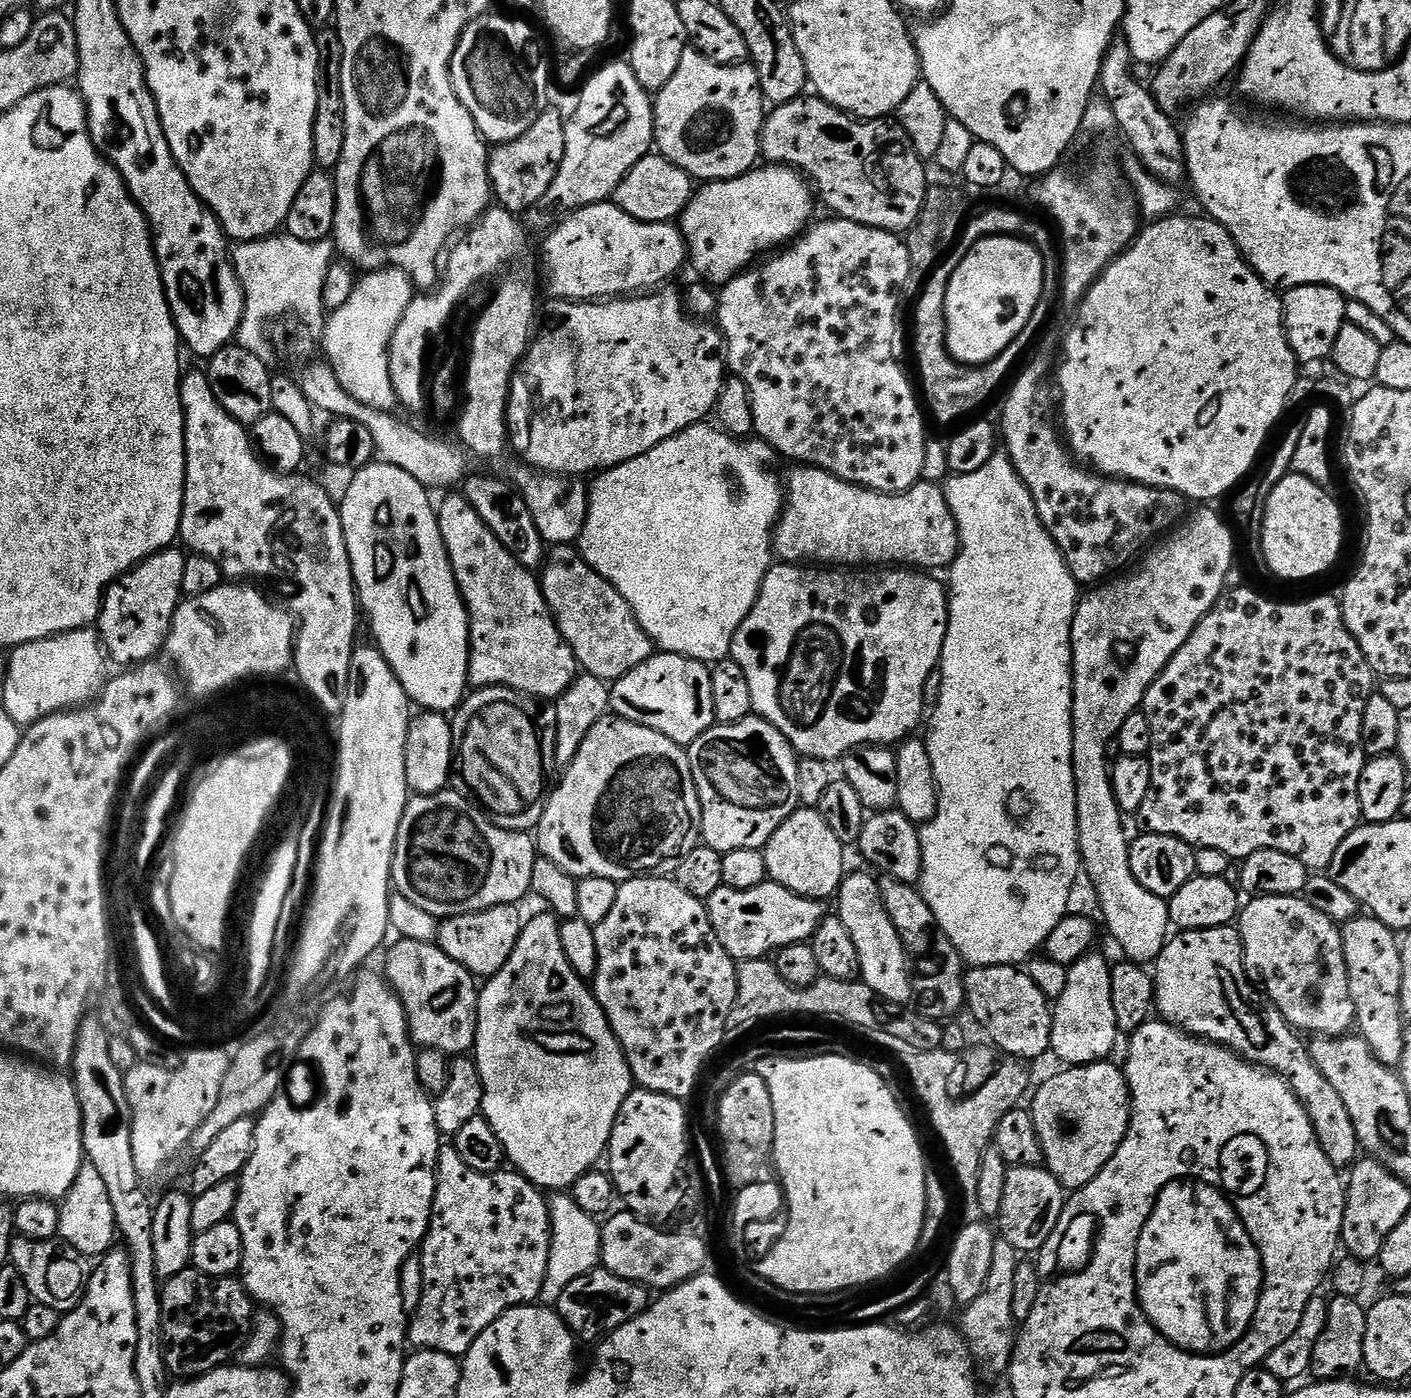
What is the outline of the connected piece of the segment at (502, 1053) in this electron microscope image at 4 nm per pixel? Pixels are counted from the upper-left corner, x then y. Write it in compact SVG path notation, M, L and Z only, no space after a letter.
M544 910L541 916L536 916L532 921L525 923L520 930L520 937L514 946L514 954L502 966L498 975L491 977L488 984L479 989L476 1002L476 1043L474 1045L474 1059L478 1066L478 1074L482 1078L484 1087L484 1107L482 1115L490 1122L494 1134L498 1134L498 1142L502 1142L507 1163L515 1171L524 1176L531 1184L541 1190L568 1190L582 1174L593 1171L596 1164L605 1159L608 1143L614 1130L614 1122L618 1118L618 1110L622 1110L622 1102L634 1090L632 1071L626 1062L624 1052L620 1048L618 1038L612 1033L612 1027L608 1025L608 1019L600 1004L596 1000L596 993L570 966L566 954L562 950L562 938L560 937L561 921L551 911Z

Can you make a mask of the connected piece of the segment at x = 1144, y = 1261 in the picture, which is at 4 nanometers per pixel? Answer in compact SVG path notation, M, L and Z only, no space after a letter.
M1191 1178L1167 1184L1158 1194L1146 1226L1142 1226L1136 1251L1136 1296L1149 1322L1174 1346L1198 1356L1214 1356L1233 1348L1247 1334L1262 1289L1260 1252L1219 1187Z

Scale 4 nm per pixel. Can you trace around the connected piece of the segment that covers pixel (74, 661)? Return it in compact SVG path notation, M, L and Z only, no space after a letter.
M91 627L19 644L7 657L8 672L2 677L2 707L19 726L31 726L48 716L55 716L57 712L75 709L101 691L106 680L104 660L106 653L99 635Z

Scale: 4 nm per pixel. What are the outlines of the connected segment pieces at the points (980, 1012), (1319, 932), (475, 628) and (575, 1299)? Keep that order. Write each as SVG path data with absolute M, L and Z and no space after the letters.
M1011 964L998 966L982 966L981 968L969 967L964 974L964 998L967 1011L972 1011L972 1016L984 1027L984 1032L989 1036L991 1043L1005 1057L1033 1062L1039 1056L1048 1056L1052 1047L1052 1010L1053 1005L1034 986L1027 971L1023 967Z
M1258 896L1241 907L1238 927L1244 947L1244 968L1248 971L1249 980L1259 985L1262 992L1264 987L1263 995L1270 1001L1271 1007L1282 1013L1292 1029L1300 1034L1313 1032L1311 1035L1319 1038L1345 1035L1355 1025L1356 1011L1354 998L1350 998L1350 978L1346 974L1341 929L1333 920L1326 918L1326 914L1314 910L1314 906L1300 896Z
M464 495L445 496L441 504L439 501L436 517L454 578L468 608L469 685L473 689L512 688L526 696L555 701L576 679L578 665L554 622L539 579L494 538L490 526L478 518L478 510L466 502Z
M601 1266L592 1272L582 1274L582 1278L574 1278L574 1282L570 1282L566 1290L562 1290L554 1308L568 1323L573 1333L581 1337L599 1337L601 1334L618 1330L626 1322L645 1312L649 1303L650 1292L644 1285L635 1284L626 1278L618 1278L618 1274L608 1272Z

